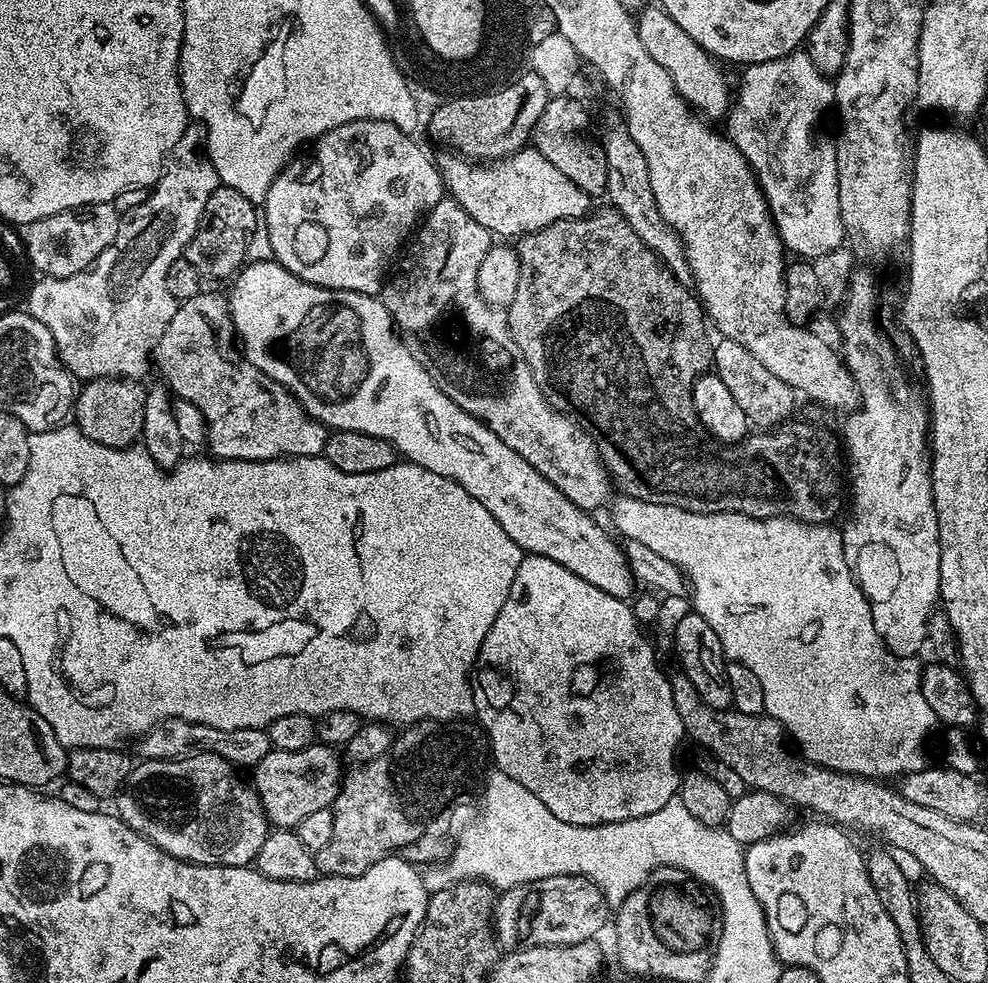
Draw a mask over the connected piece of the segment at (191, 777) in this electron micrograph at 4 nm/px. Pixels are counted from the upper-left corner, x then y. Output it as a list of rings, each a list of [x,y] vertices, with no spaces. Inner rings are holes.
[[[209,752],[183,756],[180,760],[146,760],[133,767],[118,796],[144,819],[146,827],[157,828],[168,839],[166,851],[174,858],[189,860],[191,864],[243,868],[249,863],[250,857],[254,858],[258,850],[262,850],[262,842],[269,834],[270,825],[260,808],[256,789],[239,775],[243,776],[235,764]]]

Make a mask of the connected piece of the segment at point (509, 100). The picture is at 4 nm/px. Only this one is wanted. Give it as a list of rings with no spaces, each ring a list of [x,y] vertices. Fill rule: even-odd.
[[[534,71],[525,72],[496,92],[477,96],[453,95],[445,99],[445,104],[438,105],[432,112],[429,134],[444,144],[440,146],[473,162],[491,162],[519,152],[529,143],[532,129],[550,99],[544,80]]]

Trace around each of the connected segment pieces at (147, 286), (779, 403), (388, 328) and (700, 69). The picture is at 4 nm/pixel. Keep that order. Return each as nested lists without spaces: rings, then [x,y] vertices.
[[[199,122],[189,123],[188,128],[178,138],[171,155],[184,156],[181,160],[167,161],[160,174],[160,180],[149,191],[148,200],[142,206],[123,213],[114,242],[93,262],[91,268],[82,270],[70,278],[46,276],[37,279],[37,284],[28,292],[26,311],[50,334],[60,353],[60,360],[77,381],[87,382],[114,376],[126,380],[140,380],[150,372],[150,357],[158,346],[170,318],[174,318],[178,301],[166,290],[166,270],[175,260],[184,255],[184,247],[194,238],[202,210],[206,210],[206,201],[216,188],[221,187],[218,174],[212,161],[205,158],[206,137],[204,125]]]
[[[717,339],[712,350],[712,368],[715,376],[726,382],[738,406],[742,406],[749,425],[756,427],[757,424],[760,428],[772,430],[793,415],[792,407],[798,401],[797,393],[790,386],[786,386],[782,378],[770,374],[770,370],[766,370],[766,366],[762,366],[762,362],[758,362],[758,358],[754,358],[754,354],[746,350],[746,346],[738,346],[738,342],[733,340]]]
[[[272,258],[249,263],[241,268],[234,283],[236,285],[232,288],[232,296],[230,295],[232,328],[240,335],[240,340],[244,343],[243,355],[254,366],[258,366],[258,370],[262,370],[262,374],[274,378],[274,382],[278,382],[286,389],[304,407],[306,414],[313,416],[319,424],[323,424],[329,430],[338,432],[350,430],[358,434],[374,434],[374,438],[382,438],[394,445],[397,453],[407,463],[417,464],[426,470],[431,470],[433,474],[442,474],[442,478],[450,478],[454,482],[458,482],[458,486],[462,486],[462,490],[466,490],[466,494],[470,494],[470,498],[478,498],[478,502],[482,502],[482,506],[486,506],[486,510],[490,510],[490,514],[494,514],[498,526],[502,526],[502,530],[506,530],[506,534],[519,546],[521,553],[550,558],[550,562],[558,562],[558,566],[566,566],[566,570],[578,574],[578,578],[590,582],[590,586],[598,586],[598,590],[606,590],[606,594],[619,600],[628,600],[633,595],[634,577],[627,558],[624,556],[623,547],[619,543],[616,545],[604,533],[603,526],[596,524],[595,518],[592,517],[595,515],[591,511],[574,506],[574,502],[570,502],[570,498],[566,498],[566,494],[562,494],[562,490],[558,490],[558,486],[554,486],[554,482],[546,482],[546,478],[542,478],[542,474],[538,474],[538,470],[534,470],[534,466],[530,466],[530,462],[526,462],[526,458],[522,458],[522,454],[510,450],[510,446],[506,446],[506,442],[502,442],[502,438],[498,438],[498,434],[494,434],[494,430],[490,430],[478,418],[466,414],[466,410],[462,410],[462,406],[458,406],[449,396],[442,394],[442,390],[434,382],[434,378],[430,378],[430,374],[420,365],[418,358],[414,358],[414,354],[410,354],[410,350],[400,338],[400,333],[396,331],[396,325],[392,323],[392,315],[389,314],[379,298],[367,296],[361,292],[314,286],[310,282],[290,274],[290,270],[286,270]]]
[[[649,6],[643,9],[636,20],[636,33],[646,48],[646,54],[650,54],[650,58],[654,58],[654,62],[666,70],[680,97],[697,113],[705,117],[723,117],[729,111],[730,88],[728,92],[717,61],[704,52],[702,46],[698,46],[698,42],[694,42],[694,38],[690,38],[690,34],[686,34],[678,22],[674,22],[674,18],[667,16],[663,8]]]

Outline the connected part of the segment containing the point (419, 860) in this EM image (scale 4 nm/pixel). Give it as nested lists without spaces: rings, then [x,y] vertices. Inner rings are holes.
[[[421,720],[418,724],[409,724],[407,727],[403,729],[404,732],[401,736],[397,735],[395,739],[393,739],[392,744],[389,748],[382,754],[379,754],[378,757],[374,758],[372,761],[366,761],[361,763],[359,766],[353,767],[353,772],[343,777],[340,781],[340,789],[338,790],[338,794],[336,795],[336,800],[333,802],[331,806],[332,813],[334,814],[334,831],[332,837],[330,838],[330,843],[327,846],[322,846],[322,850],[318,850],[316,852],[316,870],[317,873],[321,876],[357,876],[358,874],[362,874],[369,868],[372,864],[378,863],[379,860],[386,859],[387,856],[400,856],[403,860],[408,861],[410,864],[415,864],[417,866],[432,866],[435,865],[437,862],[443,862],[448,859],[450,855],[450,836],[448,840],[448,831],[452,828],[452,807],[455,806],[456,803],[459,802],[460,799],[463,798],[464,795],[468,792],[468,787],[472,784],[472,775],[476,772],[476,759],[480,756],[480,744],[478,741],[475,740],[474,737],[471,736],[470,733],[467,732],[464,728],[456,728],[460,726],[453,726],[451,723],[448,722],[437,722],[434,720]]]

